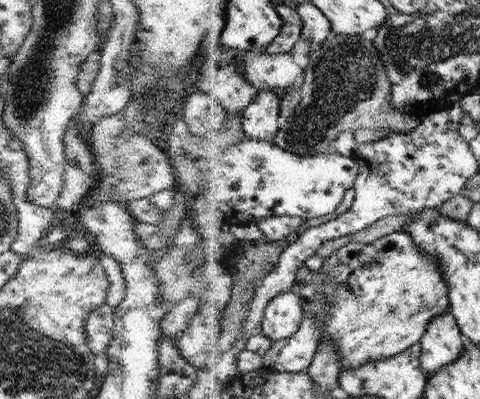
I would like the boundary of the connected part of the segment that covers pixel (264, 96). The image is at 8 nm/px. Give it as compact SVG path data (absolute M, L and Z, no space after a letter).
M263 89L256 99L244 110L239 124L235 127L247 133L250 139L266 141L281 130L282 95L276 89Z

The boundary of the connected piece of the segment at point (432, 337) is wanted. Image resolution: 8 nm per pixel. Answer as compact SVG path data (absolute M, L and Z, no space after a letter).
M452 312L432 319L424 339L423 368L429 376L450 364L455 364L462 353L462 330Z

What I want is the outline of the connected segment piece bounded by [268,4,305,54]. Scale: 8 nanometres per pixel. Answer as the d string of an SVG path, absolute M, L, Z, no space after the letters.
M285 4L278 9L285 24L280 36L269 45L268 52L272 54L293 52L298 41L303 38L305 24L302 15L296 9L296 5Z

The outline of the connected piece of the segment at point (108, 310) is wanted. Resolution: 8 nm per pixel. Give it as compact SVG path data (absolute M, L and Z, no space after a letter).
M104 304L88 315L85 330L91 352L95 356L106 354L112 341L114 312L115 308Z

